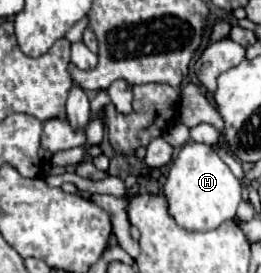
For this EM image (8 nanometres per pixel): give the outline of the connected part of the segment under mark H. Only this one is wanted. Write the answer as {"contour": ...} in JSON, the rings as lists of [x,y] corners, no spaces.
{"contour":[[[189,141],[181,147],[177,159],[171,163],[163,193],[169,201],[171,215],[183,229],[215,229],[223,221],[235,217],[237,205],[241,201],[241,181],[231,173],[223,159],[213,151],[213,147],[197,141]]]}

